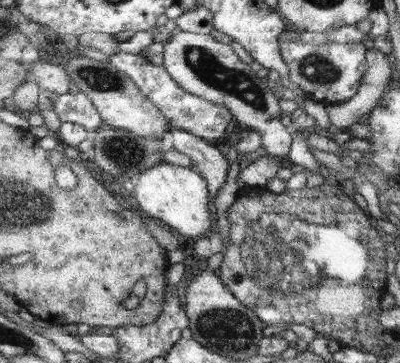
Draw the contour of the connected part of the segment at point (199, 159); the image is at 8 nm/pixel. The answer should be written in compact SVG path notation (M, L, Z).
M172 125L171 136L173 137L173 149L192 159L192 169L197 170L209 182L211 199L214 201L220 187L226 183L230 163L226 155L214 146L189 131L184 131L178 126Z

